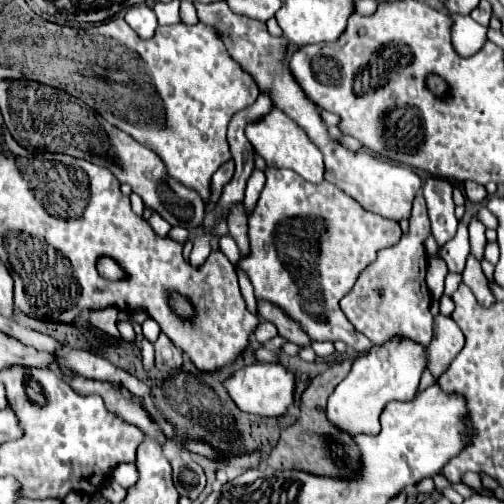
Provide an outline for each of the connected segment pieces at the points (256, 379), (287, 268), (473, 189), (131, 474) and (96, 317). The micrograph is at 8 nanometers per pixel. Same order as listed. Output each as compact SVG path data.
M255 362L253 366L247 366L239 370L233 378L229 378L225 382L225 388L233 398L233 402L243 412L257 414L257 416L269 416L269 418L285 416L295 402L295 374L281 364Z
M267 167L265 175L265 188L249 216L251 254L239 262L249 274L255 296L291 314L311 340L341 340L355 352L369 352L373 344L355 332L343 316L339 300L351 290L359 274L375 262L381 248L399 242L399 224L359 208L333 184L315 186L283 168Z
M467 180L467 182L465 182L463 192L465 192L465 198L467 198L469 202L473 202L473 204L479 204L479 202L483 202L483 200L487 198L485 188L483 188L481 184L473 182L473 180Z
M121 464L119 468L115 468L115 472L113 472L111 478L127 490L129 486L133 486L133 482L135 482L135 478L137 478L137 474L135 474L135 464Z
M105 308L103 312L91 312L91 324L95 326L95 328L99 328L101 332L105 332L105 334L109 334L111 338L115 338L115 340L119 340L121 338L121 334L119 334L119 330L117 330L117 320L115 320L115 316L117 316L117 308Z

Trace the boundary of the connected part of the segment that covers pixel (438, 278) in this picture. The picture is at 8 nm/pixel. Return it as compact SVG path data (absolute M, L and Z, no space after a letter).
M437 254L429 256L429 268L427 268L427 284L429 284L429 290L433 294L435 300L441 298L443 294L443 280L447 276L447 266L443 260L439 260Z

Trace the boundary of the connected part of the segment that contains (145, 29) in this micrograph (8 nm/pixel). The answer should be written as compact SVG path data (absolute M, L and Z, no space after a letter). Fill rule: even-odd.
M139 4L132 6L125 14L127 24L141 36L141 38L151 38L157 30L157 16L149 6Z

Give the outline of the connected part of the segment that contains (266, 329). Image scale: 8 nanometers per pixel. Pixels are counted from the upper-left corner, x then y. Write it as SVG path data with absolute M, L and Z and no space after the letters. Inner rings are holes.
M261 322L253 336L255 336L255 340L257 340L259 344L265 344L265 342L269 342L271 338L277 336L277 328L275 328L271 322Z

